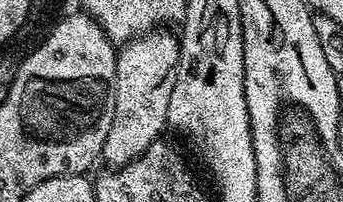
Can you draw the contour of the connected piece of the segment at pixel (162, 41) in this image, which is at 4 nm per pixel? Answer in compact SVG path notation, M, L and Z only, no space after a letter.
M158 27L120 46L115 79L115 111L111 119L111 131L107 131L107 139L103 143L100 156L102 162L106 161L109 164L106 166L120 167L131 163L139 155L143 155L143 151L147 151L147 147L151 147L151 143L158 140L164 134L161 132L167 129L167 107L171 107L171 91L175 87L175 75L181 54L178 34L168 33L169 31L168 28Z

